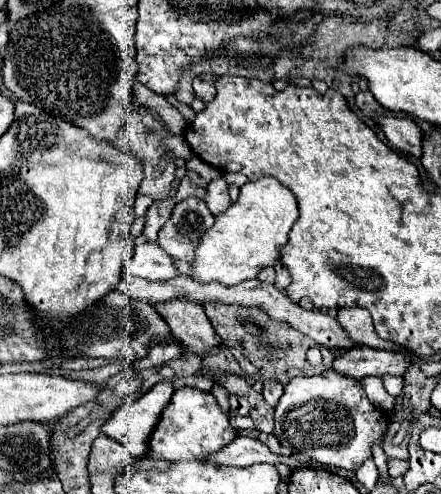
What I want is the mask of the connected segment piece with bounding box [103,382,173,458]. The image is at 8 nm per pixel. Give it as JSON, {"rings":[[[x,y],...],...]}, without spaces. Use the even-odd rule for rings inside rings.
{"rings":[[[171,382],[153,386],[137,402],[119,408],[103,426],[103,434],[119,440],[131,458],[143,458],[149,452],[149,436],[159,422],[161,412],[173,396]]]}

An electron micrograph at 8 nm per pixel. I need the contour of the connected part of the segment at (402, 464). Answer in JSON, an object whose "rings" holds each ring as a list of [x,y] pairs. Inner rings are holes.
{"rings":[[[389,460],[389,476],[391,478],[401,478],[407,470],[409,470],[409,462],[407,460]]]}

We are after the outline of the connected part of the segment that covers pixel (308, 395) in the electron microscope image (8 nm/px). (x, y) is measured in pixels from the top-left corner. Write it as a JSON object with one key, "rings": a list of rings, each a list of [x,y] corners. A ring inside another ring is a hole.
{"rings":[[[327,370],[319,376],[297,376],[285,386],[285,394],[281,396],[275,408],[275,436],[281,442],[283,454],[301,454],[319,464],[343,468],[355,472],[365,460],[373,458],[373,444],[385,436],[389,418],[387,412],[373,406],[367,400],[367,394],[359,380],[337,374],[335,370]]]}

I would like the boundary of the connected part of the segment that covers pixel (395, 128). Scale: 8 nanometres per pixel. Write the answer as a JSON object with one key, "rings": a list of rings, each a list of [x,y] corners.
{"rings":[[[377,118],[377,124],[385,132],[387,140],[399,150],[409,156],[421,158],[423,150],[423,134],[419,126],[411,118]]]}

